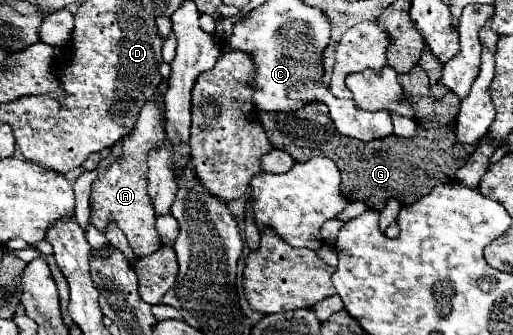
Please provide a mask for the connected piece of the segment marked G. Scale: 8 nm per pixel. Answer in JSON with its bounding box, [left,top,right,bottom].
[259,65,475,211]

